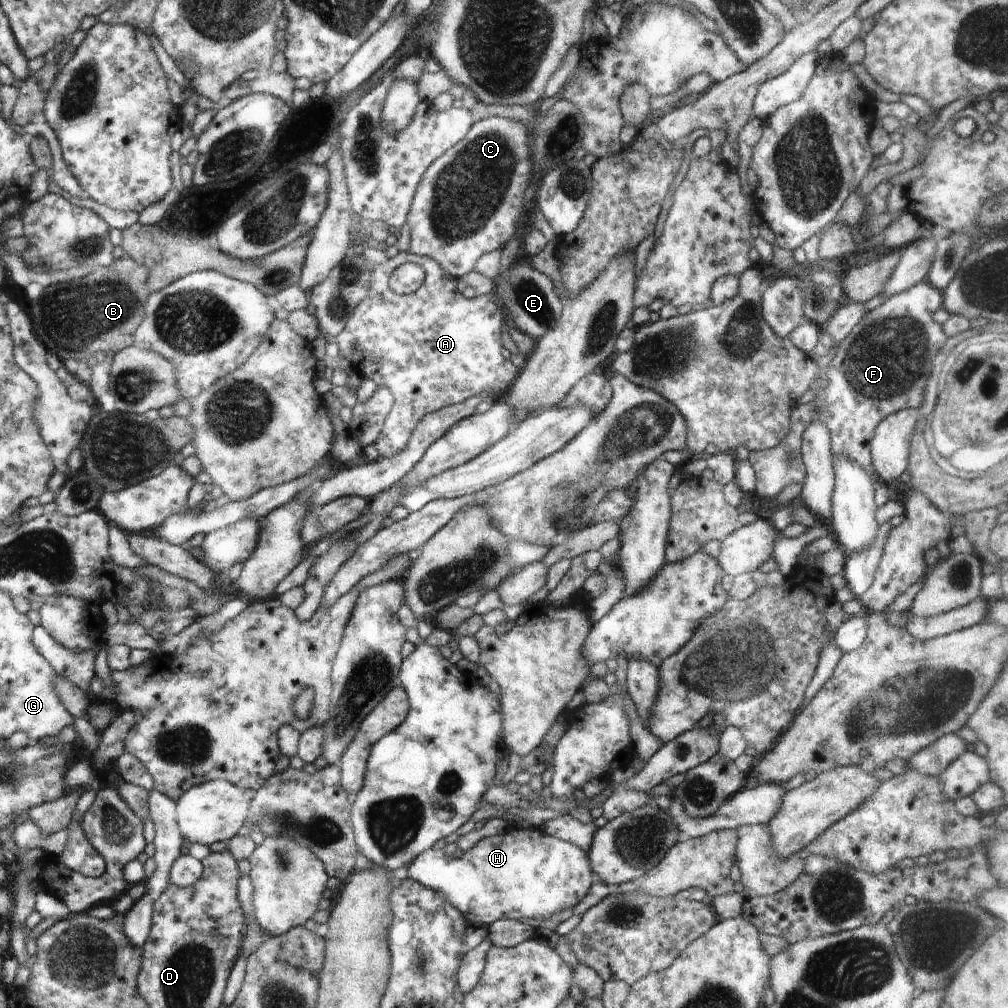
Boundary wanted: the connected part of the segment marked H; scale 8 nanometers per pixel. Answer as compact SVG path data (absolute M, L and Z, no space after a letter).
M511 826L504 834L482 838L467 851L446 855L441 849L427 848L407 866L408 879L418 881L441 894L454 908L460 910L465 926L478 922L488 927L500 919L518 921L522 918L548 918L576 906L595 881L587 854L576 844L554 838L541 828Z

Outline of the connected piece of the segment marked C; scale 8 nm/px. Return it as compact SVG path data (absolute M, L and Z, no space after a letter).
M502 117L475 120L468 134L434 160L421 177L415 191L407 223L410 227L408 252L436 260L436 263L452 278L458 278L474 270L474 265L484 253L500 250L515 236L517 225L524 212L525 193L532 176L530 162L530 136L528 126Z

